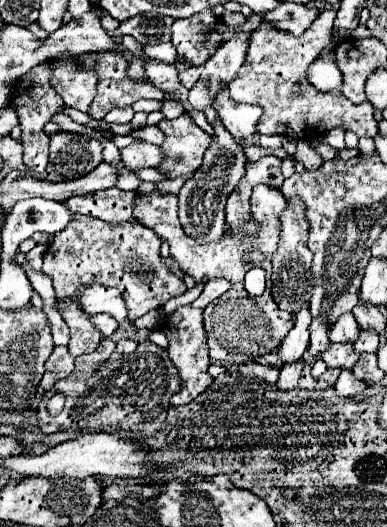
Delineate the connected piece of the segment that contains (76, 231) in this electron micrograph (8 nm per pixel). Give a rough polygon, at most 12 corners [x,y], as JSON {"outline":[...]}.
{"outline":[[77,215],[43,259],[57,299],[119,289],[133,321],[187,291],[137,221]]}

